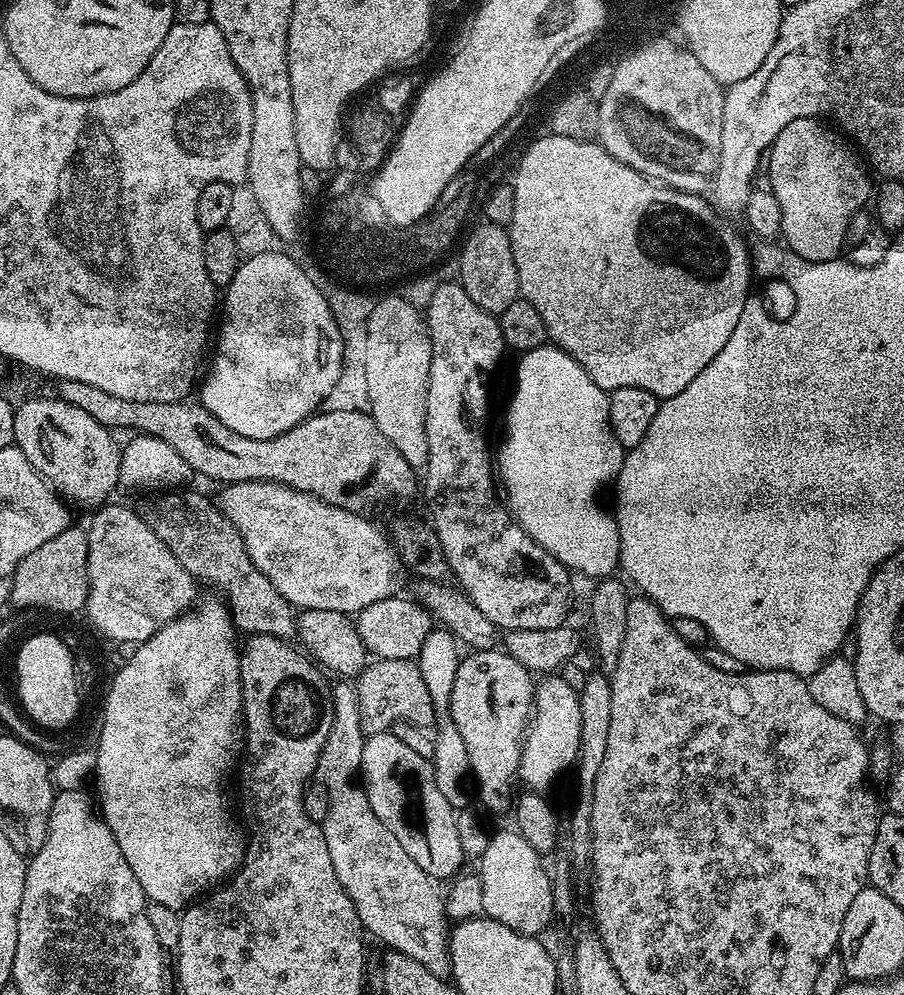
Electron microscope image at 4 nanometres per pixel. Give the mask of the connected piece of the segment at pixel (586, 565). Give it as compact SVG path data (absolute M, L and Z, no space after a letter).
M551 343L525 352L517 360L520 361L516 364L516 385L504 416L504 437L500 449L494 452L494 468L506 497L506 507L522 530L538 546L554 554L565 568L584 576L611 577L620 564L620 531L615 519L600 509L596 499L620 473L626 450L614 438L610 426L609 393L603 392L574 358Z

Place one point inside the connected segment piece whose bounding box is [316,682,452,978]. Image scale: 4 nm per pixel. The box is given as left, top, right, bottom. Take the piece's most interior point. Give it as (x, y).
(396, 900)

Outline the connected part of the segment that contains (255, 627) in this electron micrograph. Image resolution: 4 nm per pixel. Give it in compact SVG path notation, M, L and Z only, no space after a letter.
M175 491L164 494L168 500L161 500L156 494L156 508L146 500L139 505L140 517L149 522L153 530L166 542L166 546L186 566L186 570L197 581L209 580L226 601L232 622L244 634L261 632L267 636L288 638L296 631L296 616L291 602L274 588L273 582L247 556L238 530L223 515L212 500L208 501L200 492L185 491L184 500L172 504Z

